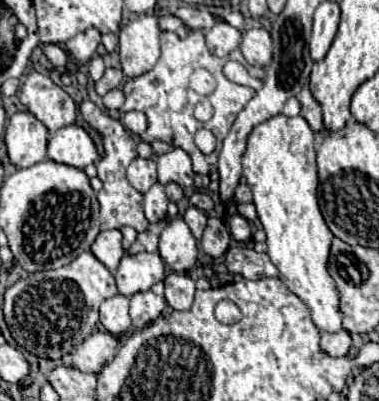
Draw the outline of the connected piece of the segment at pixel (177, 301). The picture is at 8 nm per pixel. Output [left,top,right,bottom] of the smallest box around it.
[164,272,196,310]

